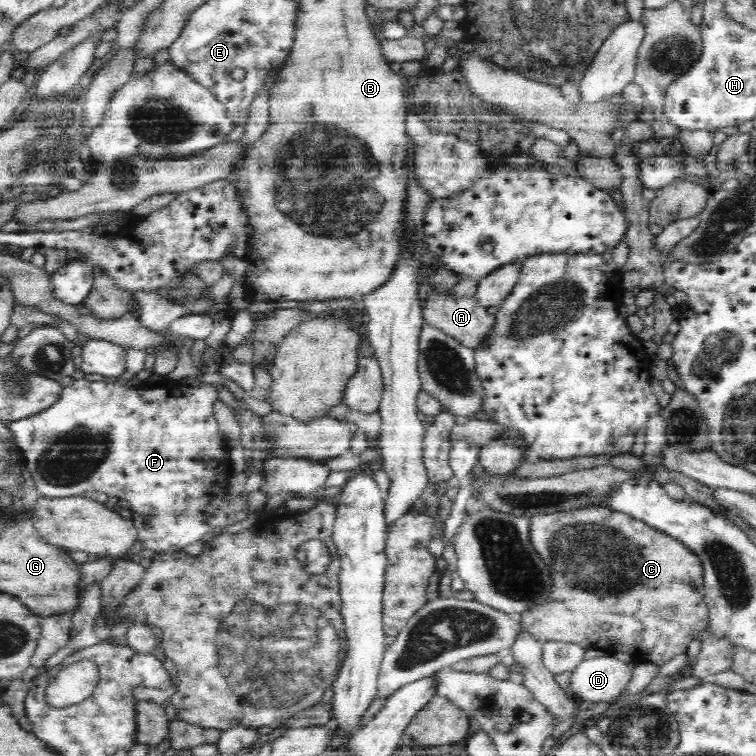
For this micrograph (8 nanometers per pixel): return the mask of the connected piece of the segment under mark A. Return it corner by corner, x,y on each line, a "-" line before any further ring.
449,290
433,292
428,295
423,307
423,319
427,324
454,338
462,346
470,349
478,349
486,340
494,326
494,315
486,311
475,296
452,296

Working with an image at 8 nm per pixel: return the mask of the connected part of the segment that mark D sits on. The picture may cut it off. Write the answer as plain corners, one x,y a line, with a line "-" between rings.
598,655
575,666
571,671
570,688
576,700
610,702
628,686
632,671
632,664
626,664
614,655

